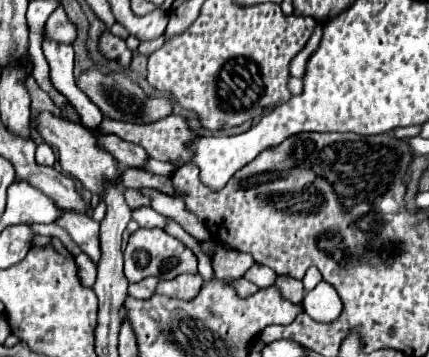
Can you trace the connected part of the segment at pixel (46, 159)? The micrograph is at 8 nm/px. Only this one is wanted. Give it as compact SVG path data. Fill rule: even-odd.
M40 144L36 148L36 162L42 164L42 166L54 166L54 162L56 162L54 150L48 144Z

